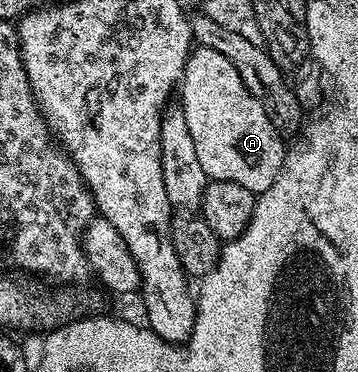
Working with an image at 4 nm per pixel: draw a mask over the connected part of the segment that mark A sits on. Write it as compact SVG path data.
M194 46L179 84L179 95L180 91L179 106L183 117L187 117L187 130L191 133L191 141L195 141L195 154L199 156L199 165L203 165L206 177L231 181L254 193L266 191L285 164L287 143L275 125L271 125L271 117L267 117L263 105L251 97L247 85L243 85L243 77L235 73L235 65L215 49Z

